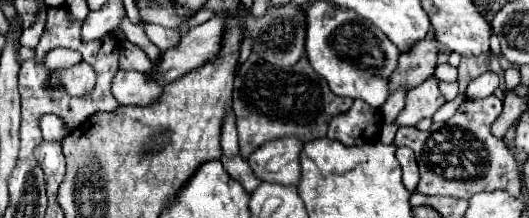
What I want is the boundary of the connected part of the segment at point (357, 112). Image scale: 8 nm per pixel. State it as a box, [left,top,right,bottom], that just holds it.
[328,101,382,145]

